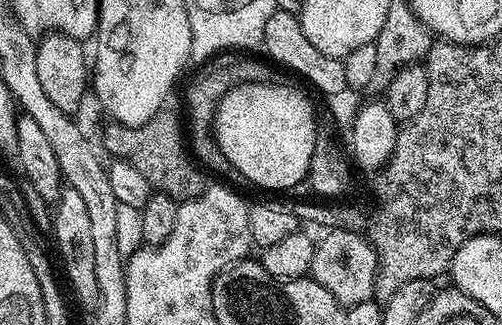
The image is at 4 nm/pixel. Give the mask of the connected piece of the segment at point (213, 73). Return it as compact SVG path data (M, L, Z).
M223 52L213 59L209 64L203 65L202 70L190 82L190 91L186 94L186 114L188 119L188 142L192 147L192 154L195 159L211 175L219 174L219 179L225 180L230 184L238 184L243 181L242 174L236 172L236 168L232 168L232 164L228 160L228 156L224 156L224 152L220 152L220 144L214 135L214 114L218 110L218 102L224 94L227 94L233 86L238 86L242 82L265 82L268 74L266 74L267 63L265 61L257 62L256 59L250 58L246 52Z

